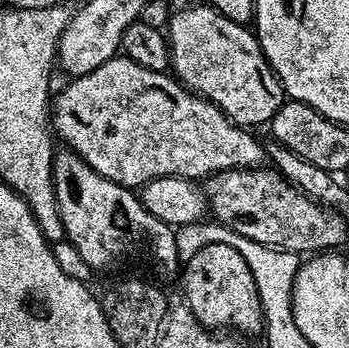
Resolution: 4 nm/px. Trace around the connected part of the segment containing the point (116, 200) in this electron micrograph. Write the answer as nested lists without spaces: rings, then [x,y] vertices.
[[[68,150],[53,153],[53,189],[63,218],[65,239],[79,250],[87,266],[94,272],[109,272],[128,260],[150,260],[161,276],[178,275],[175,254],[175,231],[141,205],[136,191],[103,178],[79,154]]]

